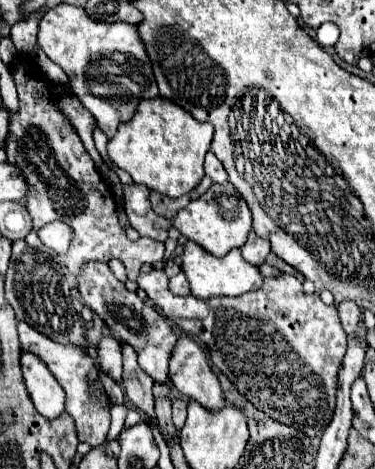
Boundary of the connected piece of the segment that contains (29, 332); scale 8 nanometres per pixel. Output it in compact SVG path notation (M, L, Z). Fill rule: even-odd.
M19 321L17 329L19 329L21 349L27 351L27 353L35 353L47 365L47 369L53 373L53 377L63 385L63 389L67 393L65 407L67 407L67 413L73 417L73 421L77 425L77 437L79 437L79 441L85 441L91 447L103 445L105 437L107 437L107 431L109 431L109 401L107 401L105 393L97 397L97 395L91 395L87 391L87 383L89 381L97 381L101 385L97 369L95 369L91 357L87 353L79 351L79 347L59 345L59 343L51 341L49 337L41 335L33 327L29 327L25 321Z

